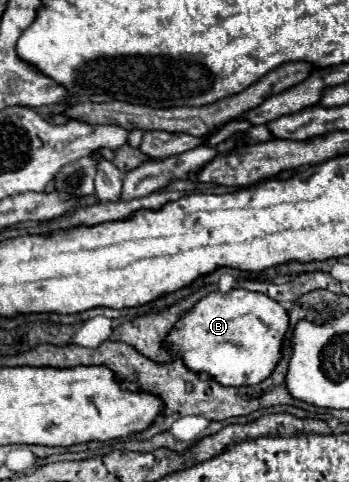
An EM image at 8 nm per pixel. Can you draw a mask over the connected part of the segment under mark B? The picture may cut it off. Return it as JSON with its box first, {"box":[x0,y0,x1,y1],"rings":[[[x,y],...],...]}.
{"box":[166,289,290,387],"rings":[[[232,289],[228,293],[214,291],[214,293],[206,295],[206,297],[202,297],[176,323],[176,329],[166,337],[166,343],[174,351],[182,351],[184,353],[182,359],[184,359],[184,365],[188,369],[192,369],[196,373],[206,371],[216,381],[220,381],[222,385],[234,385],[234,387],[258,385],[260,381],[270,377],[274,367],[280,363],[282,345],[284,345],[284,337],[286,337],[288,325],[290,325],[288,311],[282,309],[282,305],[278,301],[266,297],[264,293],[256,293],[256,291],[248,291],[248,289]]]}

